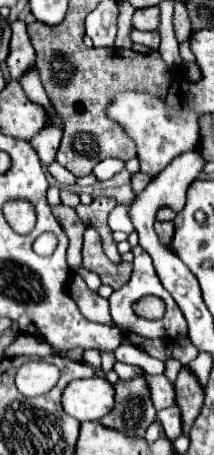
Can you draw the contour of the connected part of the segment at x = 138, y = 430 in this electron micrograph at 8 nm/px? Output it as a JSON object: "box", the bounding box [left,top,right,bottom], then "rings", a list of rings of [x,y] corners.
{"box":[99,377,157,439],"rings":[[[137,377],[133,381],[121,381],[115,385],[115,407],[99,423],[125,433],[131,439],[143,439],[147,427],[155,421],[157,411],[149,401],[149,389],[145,389],[145,379]]]}

